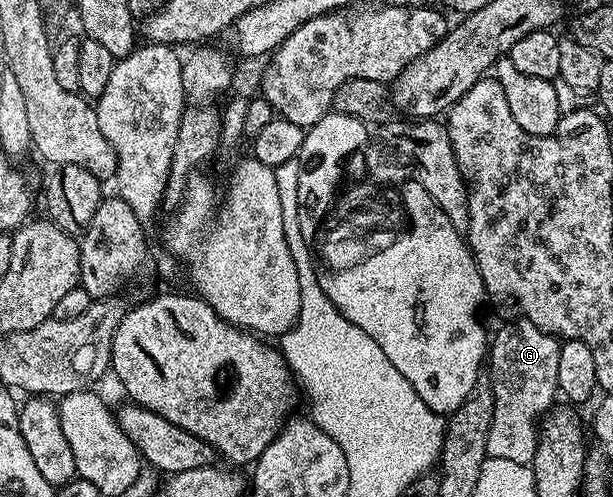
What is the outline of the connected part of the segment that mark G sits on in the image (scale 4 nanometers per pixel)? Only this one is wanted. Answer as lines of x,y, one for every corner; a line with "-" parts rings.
516,318
506,321
497,334
493,334
489,348
489,370
491,366
491,387
493,388
493,420
490,422
486,440
488,457
507,459
530,465
535,458
538,442
538,427
542,415
556,403
558,397
557,371
560,356
560,341
551,334
537,328
528,318

